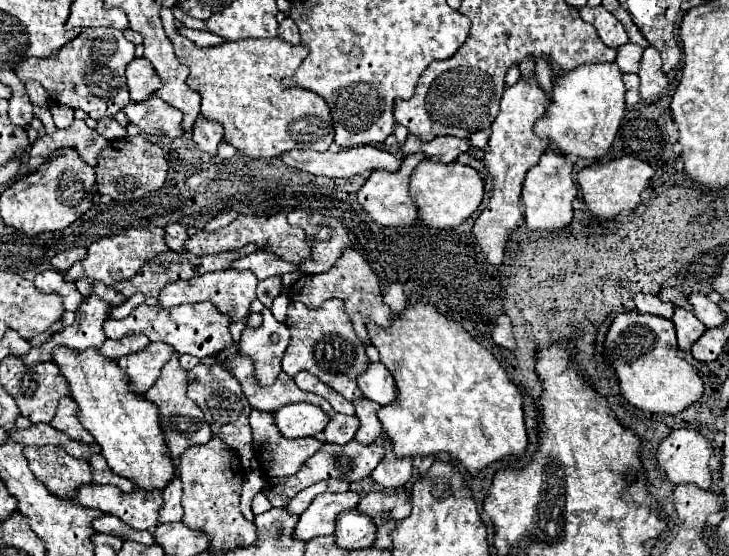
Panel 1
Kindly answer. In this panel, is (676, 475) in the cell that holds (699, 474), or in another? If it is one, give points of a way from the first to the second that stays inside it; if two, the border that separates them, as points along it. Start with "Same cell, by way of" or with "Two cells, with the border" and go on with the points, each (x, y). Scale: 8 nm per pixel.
Same cell, by way of (687, 476)

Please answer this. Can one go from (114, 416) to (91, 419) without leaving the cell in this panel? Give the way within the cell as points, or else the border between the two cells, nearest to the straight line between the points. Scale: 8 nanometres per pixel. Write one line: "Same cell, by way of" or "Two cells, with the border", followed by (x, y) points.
Same cell, by way of (103, 427)

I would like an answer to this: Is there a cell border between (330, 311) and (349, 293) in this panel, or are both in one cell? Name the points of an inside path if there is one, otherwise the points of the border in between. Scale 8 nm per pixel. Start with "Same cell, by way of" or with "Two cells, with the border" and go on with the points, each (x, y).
Two cells, with the border (304, 304), (309, 308), (319, 309), (323, 302), (331, 298), (340, 298), (340, 301), (344, 302), (353, 328)

